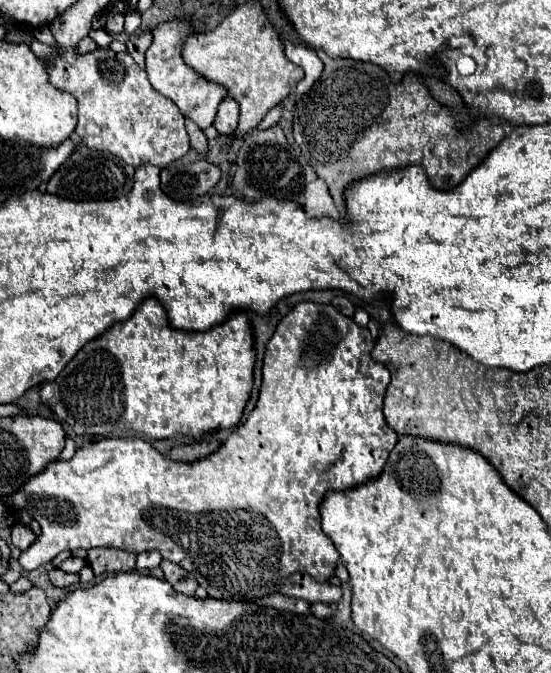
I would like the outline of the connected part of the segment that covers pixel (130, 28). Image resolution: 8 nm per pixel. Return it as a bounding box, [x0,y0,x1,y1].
[126,10,140,34]

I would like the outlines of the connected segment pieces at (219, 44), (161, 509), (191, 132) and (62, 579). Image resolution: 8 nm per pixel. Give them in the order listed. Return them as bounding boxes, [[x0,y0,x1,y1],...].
[[182,2,304,134],[8,302,398,600],[186,120,208,154],[50,568,80,588]]

